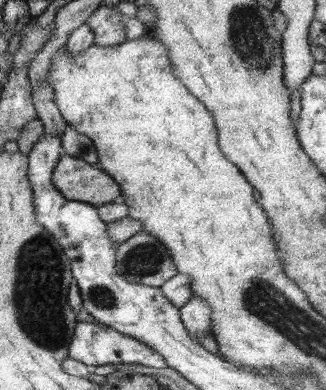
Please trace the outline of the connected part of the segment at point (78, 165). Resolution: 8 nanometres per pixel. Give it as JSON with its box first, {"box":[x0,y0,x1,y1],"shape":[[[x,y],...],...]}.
{"box":[52,152,122,207],"shape":[[[64,152],[54,166],[52,183],[70,201],[81,201],[96,207],[122,198],[120,185],[98,165]]]}

